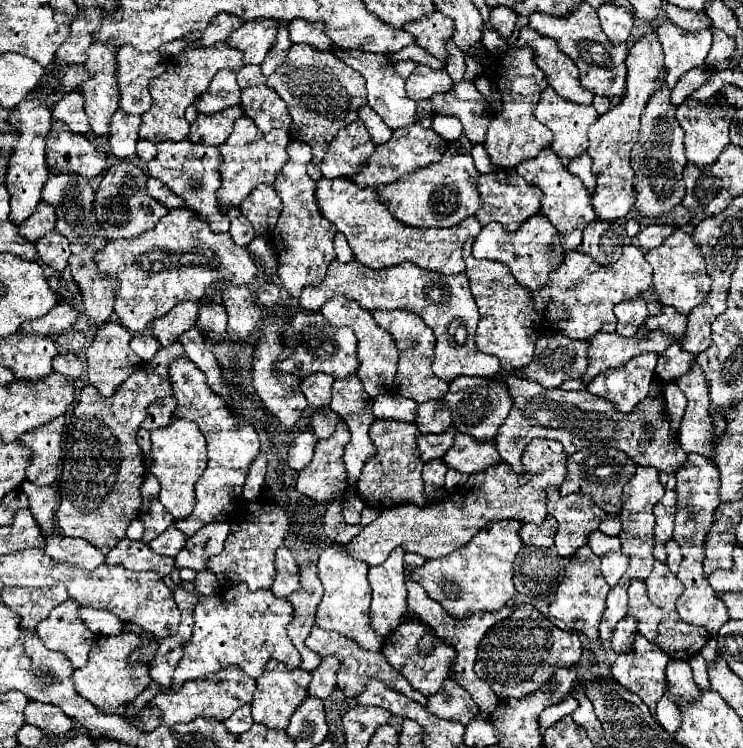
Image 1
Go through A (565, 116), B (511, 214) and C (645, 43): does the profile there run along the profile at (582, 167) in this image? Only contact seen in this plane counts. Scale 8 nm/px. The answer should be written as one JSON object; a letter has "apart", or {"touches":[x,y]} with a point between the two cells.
{"A":{"touches":[576,156]},"B":"apart","C":{"touches":[591,171]}}

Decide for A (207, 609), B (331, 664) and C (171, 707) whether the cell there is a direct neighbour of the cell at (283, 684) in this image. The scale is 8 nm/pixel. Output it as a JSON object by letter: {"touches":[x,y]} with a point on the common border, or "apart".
{"A":{"touches":[279,662]},"B":{"touches":[308,684]},"C":{"touches":[254,691]}}

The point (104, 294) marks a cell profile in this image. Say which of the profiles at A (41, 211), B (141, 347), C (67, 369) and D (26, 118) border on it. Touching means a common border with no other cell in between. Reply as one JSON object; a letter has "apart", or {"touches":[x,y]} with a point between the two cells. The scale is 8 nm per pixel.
{"A":{"touches":[53,210]},"B":"apart","C":"apart","D":{"touches":[43,187]}}

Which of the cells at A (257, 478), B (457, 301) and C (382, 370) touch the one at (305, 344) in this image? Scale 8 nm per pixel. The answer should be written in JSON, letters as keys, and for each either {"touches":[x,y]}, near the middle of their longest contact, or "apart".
{"A":"apart","B":{"touches":[311,310]},"C":{"touches":[353,332]}}

